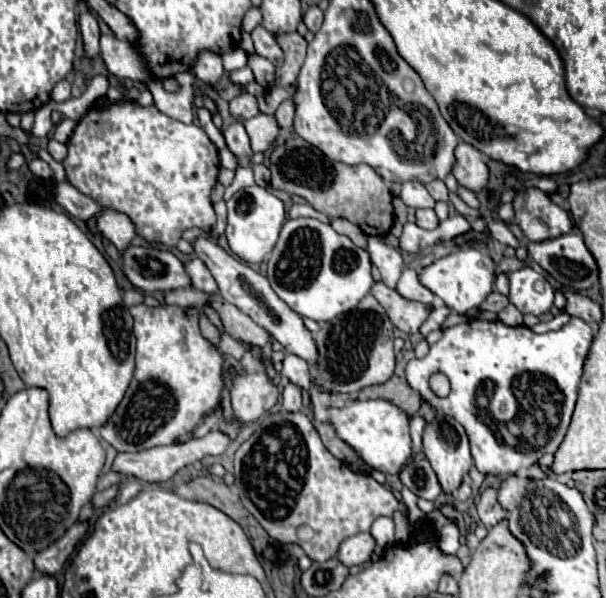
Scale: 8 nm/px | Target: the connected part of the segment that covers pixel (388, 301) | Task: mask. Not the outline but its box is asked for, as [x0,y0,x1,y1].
[371,282,429,334]

